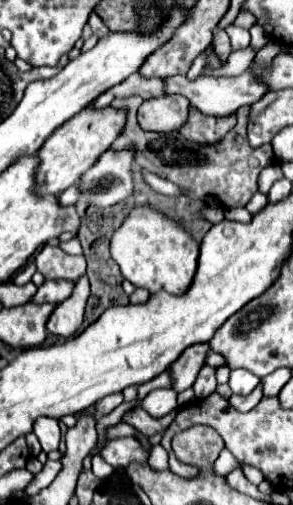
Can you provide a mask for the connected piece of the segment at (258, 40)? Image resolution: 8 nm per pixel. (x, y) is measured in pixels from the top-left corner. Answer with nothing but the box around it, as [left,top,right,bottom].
[249,24,269,48]

